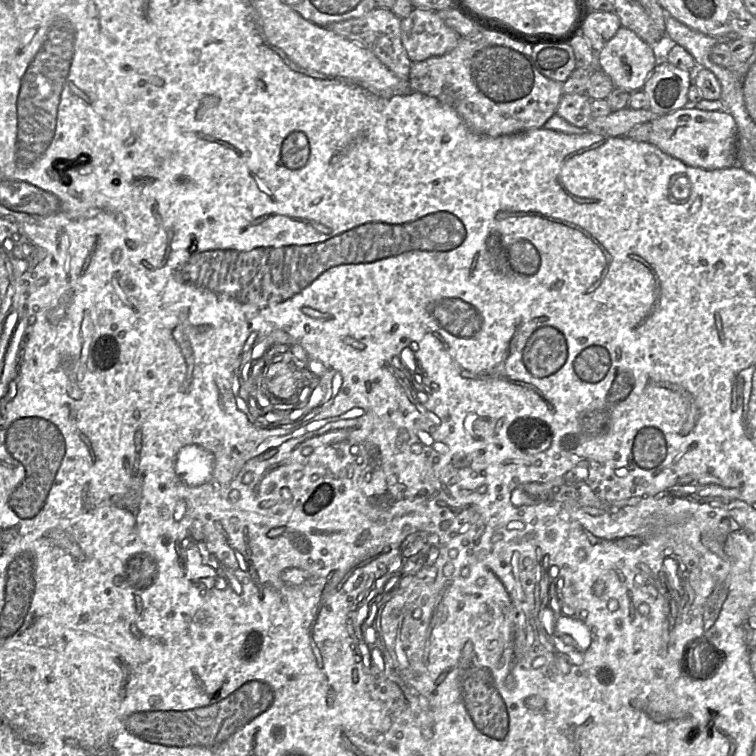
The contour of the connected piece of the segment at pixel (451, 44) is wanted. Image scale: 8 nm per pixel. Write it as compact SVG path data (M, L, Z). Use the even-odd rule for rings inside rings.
M414 8L408 17L401 19L401 40L412 63L445 55L457 46L460 38L434 10Z

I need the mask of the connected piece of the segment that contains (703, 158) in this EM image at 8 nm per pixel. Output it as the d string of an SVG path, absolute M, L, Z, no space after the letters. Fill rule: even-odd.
M688 105L658 116L651 122L649 142L685 164L707 170L729 168L737 164L738 129L727 111L705 111Z

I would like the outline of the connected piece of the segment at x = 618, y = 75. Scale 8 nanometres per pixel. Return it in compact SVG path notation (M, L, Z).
M621 26L598 53L598 67L610 77L615 87L628 92L641 90L659 61L658 49L647 44L632 30Z

